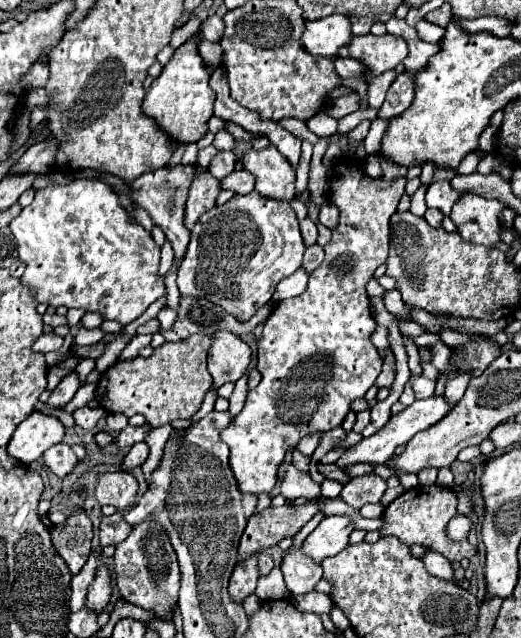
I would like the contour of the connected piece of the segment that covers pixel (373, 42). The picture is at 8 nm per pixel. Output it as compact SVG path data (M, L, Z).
M390 33L382 37L352 37L352 41L348 43L348 53L352 59L358 59L364 65L364 79L370 81L382 71L394 69L406 57L406 41Z

